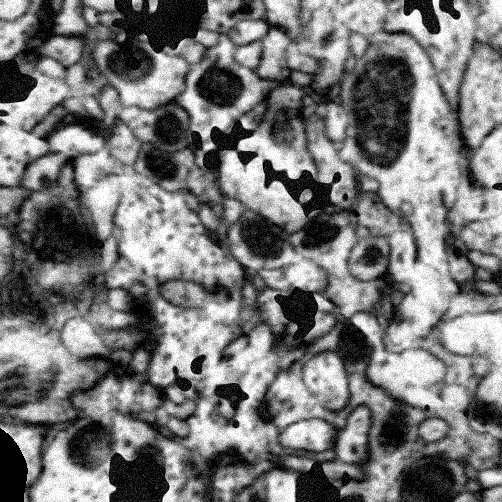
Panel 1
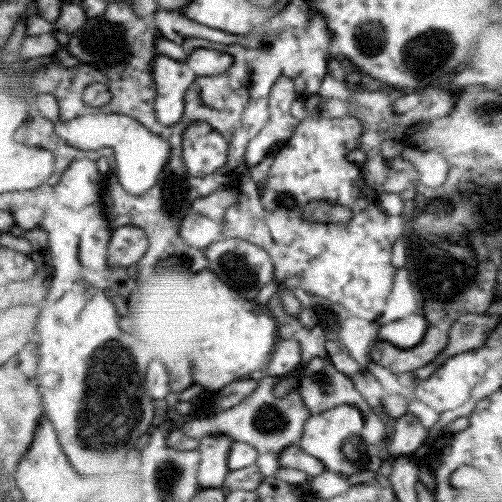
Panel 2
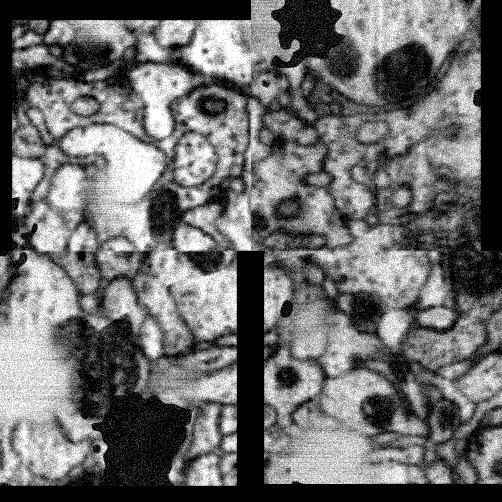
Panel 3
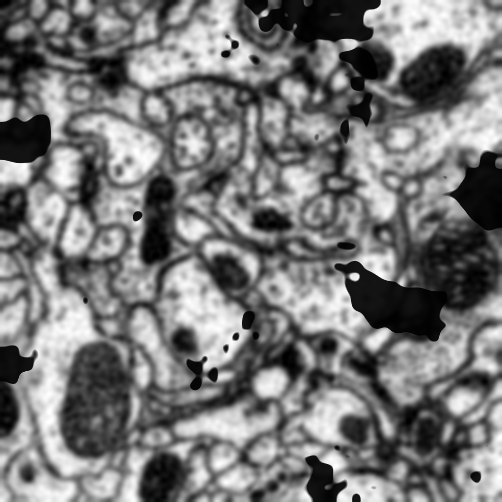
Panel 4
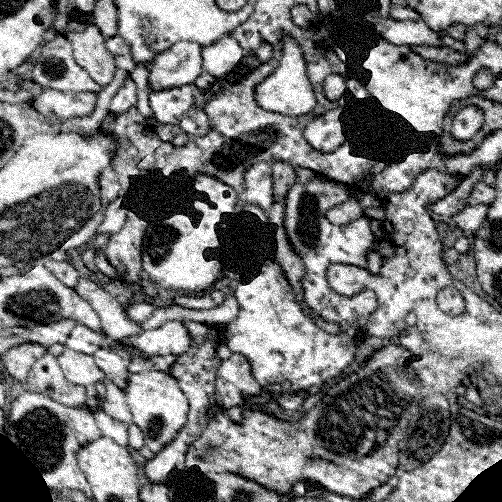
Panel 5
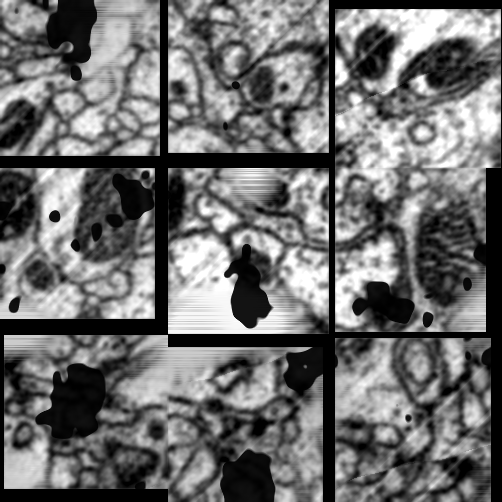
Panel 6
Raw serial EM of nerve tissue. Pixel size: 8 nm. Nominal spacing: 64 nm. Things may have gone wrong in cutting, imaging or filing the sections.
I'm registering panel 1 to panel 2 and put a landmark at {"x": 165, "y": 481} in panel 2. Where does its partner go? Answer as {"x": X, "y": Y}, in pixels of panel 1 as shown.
{"x": 323, "y": 24}

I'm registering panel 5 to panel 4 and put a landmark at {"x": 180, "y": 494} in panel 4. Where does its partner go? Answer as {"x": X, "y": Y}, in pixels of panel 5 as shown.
{"x": 33, "y": 325}

